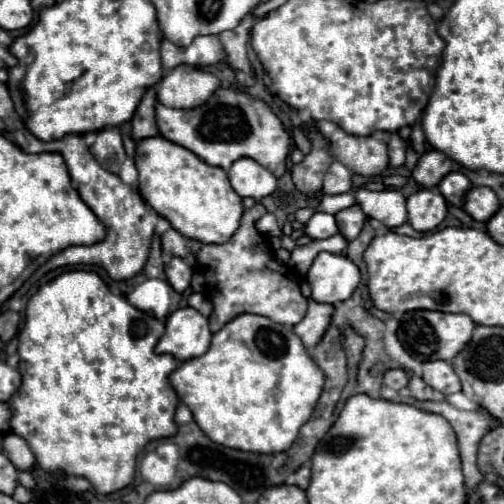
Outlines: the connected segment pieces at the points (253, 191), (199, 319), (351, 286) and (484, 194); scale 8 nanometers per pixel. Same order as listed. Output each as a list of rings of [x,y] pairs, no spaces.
[[[250,157],[234,161],[228,169],[228,179],[240,197],[254,197],[256,201],[276,189],[276,177]]]
[[[180,307],[166,319],[166,333],[156,345],[156,353],[170,353],[178,361],[204,355],[210,347],[208,319],[192,307]]]
[[[320,253],[306,275],[318,303],[346,301],[360,283],[358,267],[346,255]]]
[[[470,187],[464,195],[462,209],[476,221],[488,221],[500,207],[500,199],[488,187]]]

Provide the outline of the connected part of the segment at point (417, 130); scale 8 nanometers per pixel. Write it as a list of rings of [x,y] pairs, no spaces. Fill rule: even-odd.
[[[419,122],[412,127],[410,141],[414,150],[419,155],[422,155],[425,152],[425,136]]]

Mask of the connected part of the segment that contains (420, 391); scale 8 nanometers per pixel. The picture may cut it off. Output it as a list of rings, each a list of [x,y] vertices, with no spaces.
[[[410,375],[408,391],[410,391],[410,395],[412,395],[414,399],[420,399],[420,401],[424,401],[424,399],[438,399],[438,393],[436,393],[432,387],[428,387],[428,385],[422,381],[422,377],[418,377],[418,375]]]

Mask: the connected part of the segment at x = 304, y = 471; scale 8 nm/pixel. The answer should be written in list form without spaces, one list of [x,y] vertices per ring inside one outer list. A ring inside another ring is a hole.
[[[302,465],[296,473],[294,473],[294,483],[300,487],[300,489],[306,489],[308,483],[310,483],[310,465]]]

